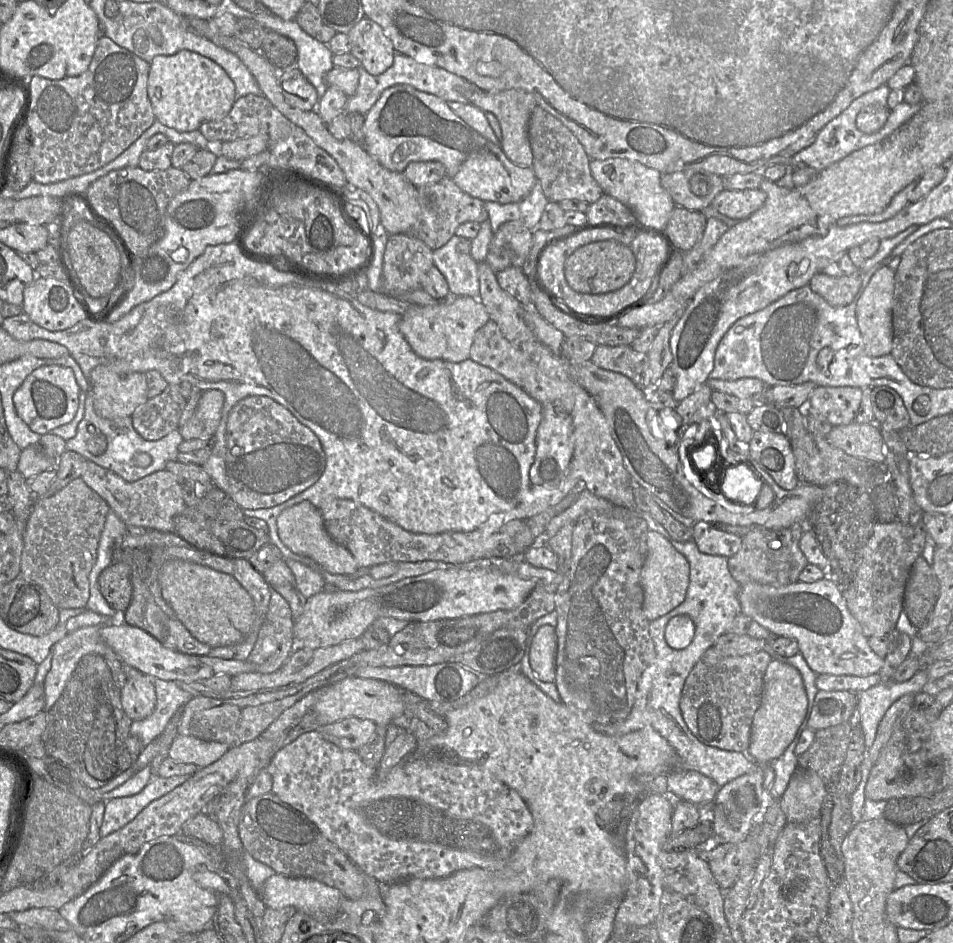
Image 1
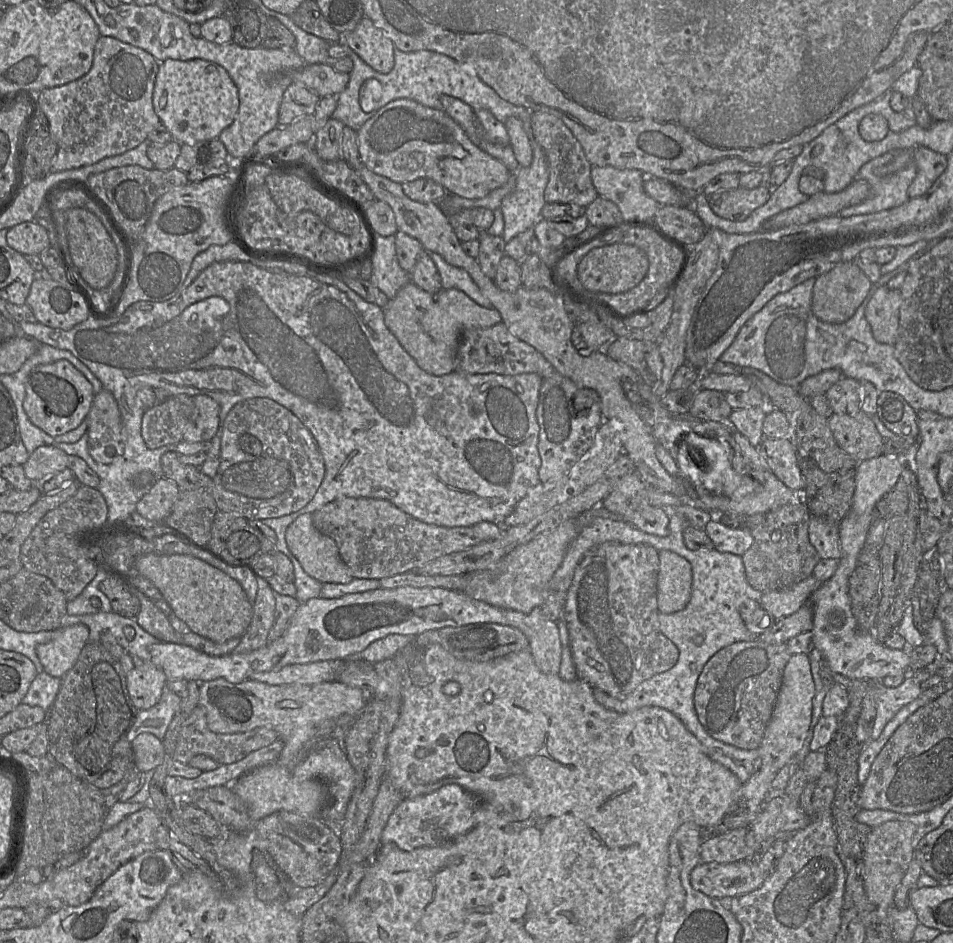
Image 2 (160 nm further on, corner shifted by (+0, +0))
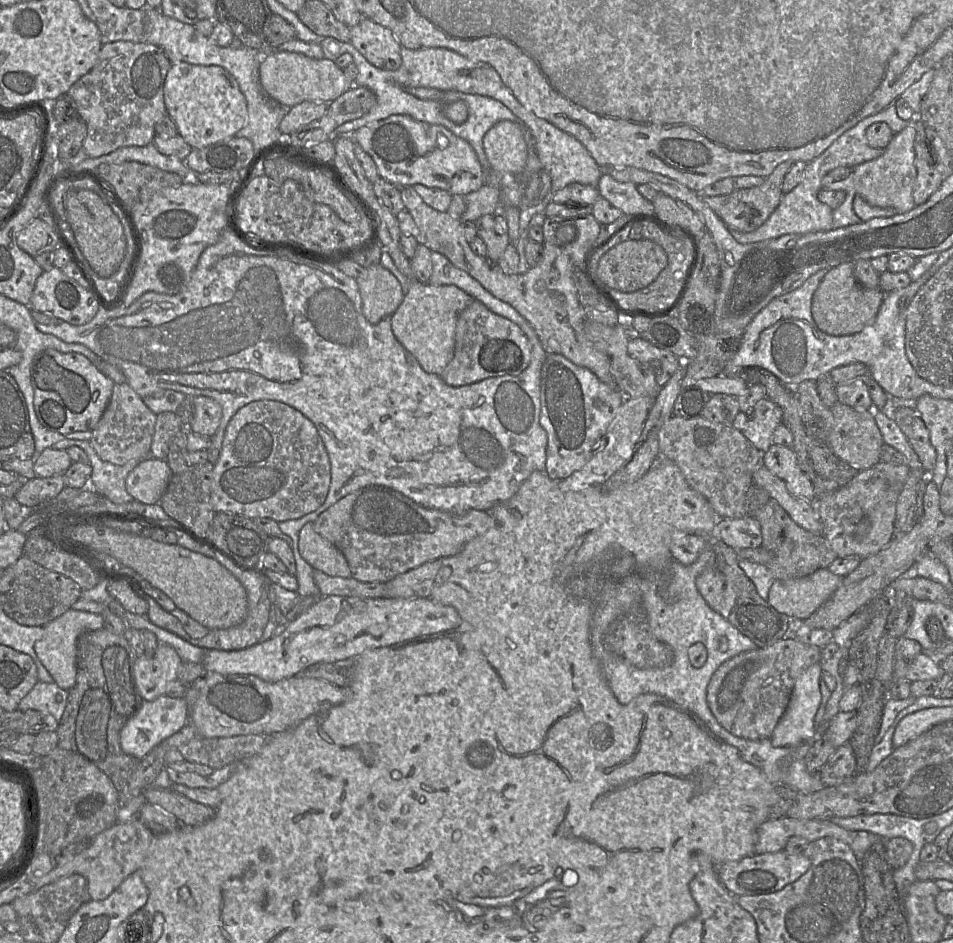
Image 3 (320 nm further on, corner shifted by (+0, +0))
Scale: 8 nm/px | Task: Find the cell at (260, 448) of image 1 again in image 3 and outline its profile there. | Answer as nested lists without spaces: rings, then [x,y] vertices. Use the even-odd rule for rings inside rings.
[[[258,400],[241,407],[229,421],[222,441],[220,454],[212,471],[211,504],[215,512],[227,512],[249,518],[271,518],[277,522],[298,519],[317,510],[325,501],[331,480],[330,461],[321,437],[314,424],[301,412],[279,401]]]

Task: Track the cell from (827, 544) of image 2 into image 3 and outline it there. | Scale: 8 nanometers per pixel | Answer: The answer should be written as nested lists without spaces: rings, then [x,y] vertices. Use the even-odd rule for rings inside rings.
[[[878,462],[869,469],[859,471],[845,486],[817,499],[822,536],[838,557],[858,556],[864,559],[877,554],[892,541],[896,534],[896,503],[908,472],[909,467],[905,463]],[[864,516],[870,518],[871,528],[863,539],[857,540],[854,537],[855,526]]]

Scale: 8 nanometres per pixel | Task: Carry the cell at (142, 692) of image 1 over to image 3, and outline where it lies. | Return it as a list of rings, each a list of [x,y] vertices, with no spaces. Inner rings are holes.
[[[159,643],[152,656],[137,657],[134,662],[134,676],[141,698],[144,701],[153,701],[165,695],[167,684],[177,679],[182,663],[176,650],[165,643]]]

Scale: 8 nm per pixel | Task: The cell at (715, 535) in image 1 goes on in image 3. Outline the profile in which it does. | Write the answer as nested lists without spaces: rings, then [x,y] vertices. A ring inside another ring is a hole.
[[[753,516],[736,519],[720,518],[710,539],[720,540],[736,551],[758,548],[762,544],[761,527]]]

